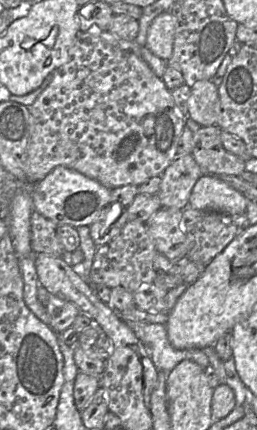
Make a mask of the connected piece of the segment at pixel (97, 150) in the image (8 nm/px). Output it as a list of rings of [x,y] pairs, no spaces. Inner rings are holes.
[[[89,30],[86,32],[80,31],[76,35],[76,38],[70,48],[68,49],[67,52],[67,61],[61,65],[59,68],[57,68],[53,72],[53,79],[51,83],[47,86],[47,88],[37,97],[37,99],[34,101],[34,103],[28,107],[29,112],[30,112],[30,136],[29,136],[29,141],[28,141],[28,146],[27,146],[27,159],[25,162],[25,184],[19,184],[19,185],[36,185],[38,182],[40,182],[45,176],[50,173],[55,167],[57,166],[65,166],[70,169],[76,170],[83,175],[96,180],[103,186],[107,187],[108,189],[112,190],[117,187],[125,186],[125,185],[135,185],[135,186],[140,186],[141,184],[145,183],[148,181],[150,178],[155,177],[155,176],[161,176],[165,169],[176,159],[177,154],[177,144],[179,141],[179,138],[181,136],[182,130],[185,126],[185,119],[186,116],[182,115],[180,112],[179,108],[175,105],[175,102],[172,98],[171,91],[166,87],[164,81],[162,78],[159,78],[158,76],[155,75],[155,73],[151,70],[149,65],[142,59],[141,57],[141,47],[138,45],[135,41],[127,41],[121,38],[118,38],[117,36],[113,35],[109,31],[102,31],[102,30]]]

